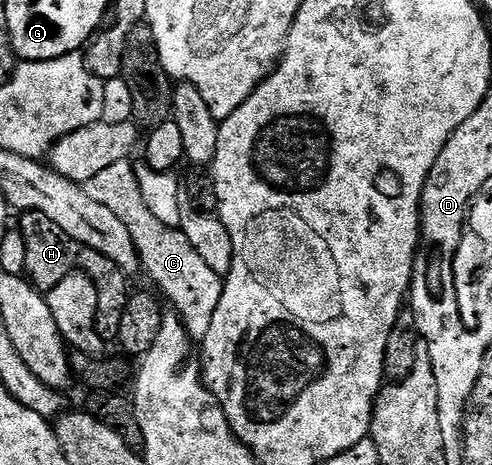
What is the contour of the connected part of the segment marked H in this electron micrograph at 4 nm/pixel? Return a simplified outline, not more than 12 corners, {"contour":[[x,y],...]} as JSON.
{"contour":[[26,212],[26,276],[47,294],[76,272],[98,290],[96,329],[116,340],[129,277],[74,242],[46,214]]}

